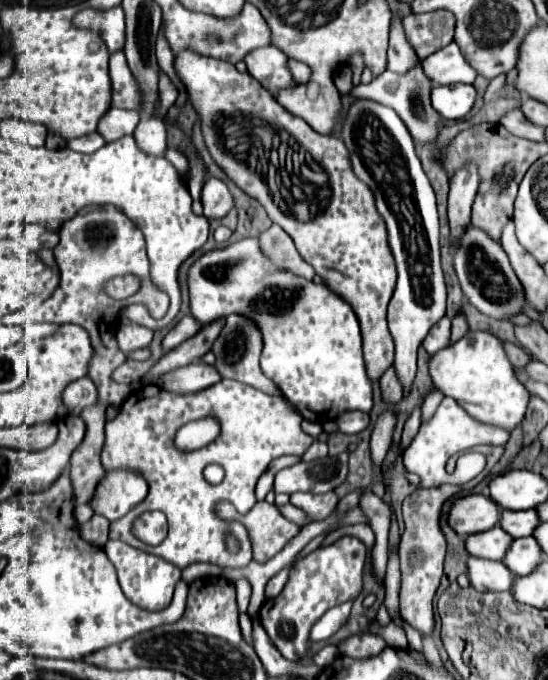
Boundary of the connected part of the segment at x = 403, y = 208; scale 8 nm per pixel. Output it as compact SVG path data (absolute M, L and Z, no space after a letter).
M359 99L351 109L347 111L347 117L341 127L341 139L347 145L351 153L351 163L355 175L363 179L371 191L375 191L379 213L383 215L389 231L389 245L393 251L393 257L397 261L397 287L389 303L389 331L395 341L395 373L399 377L399 383L403 385L403 397L409 395L415 371L417 371L417 347L429 333L429 329L445 315L445 281L441 271L441 247L439 247L439 219L437 219L437 207L435 207L435 193L433 187L421 169L421 161L415 155L413 139L407 131L407 127L401 123L399 115L377 101L371 99Z

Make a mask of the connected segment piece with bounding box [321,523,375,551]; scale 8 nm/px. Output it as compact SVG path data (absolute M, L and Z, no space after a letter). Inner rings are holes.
M355 523L355 525L345 525L345 527L337 529L326 537L321 546L327 546L345 535L353 535L353 537L361 539L369 551L373 551L373 547L375 547L375 533L367 523Z

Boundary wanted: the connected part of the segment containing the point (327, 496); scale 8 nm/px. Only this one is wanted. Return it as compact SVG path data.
M329 491L323 495L313 495L313 493L293 493L291 495L291 503L299 509L303 509L309 517L309 521L323 521L327 519L335 505L337 505L337 493Z

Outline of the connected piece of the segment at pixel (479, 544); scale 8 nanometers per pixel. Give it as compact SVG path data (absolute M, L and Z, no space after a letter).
M499 525L465 539L465 549L469 555L481 559L493 559L493 561L503 561L503 555L509 545L511 545L511 537Z

